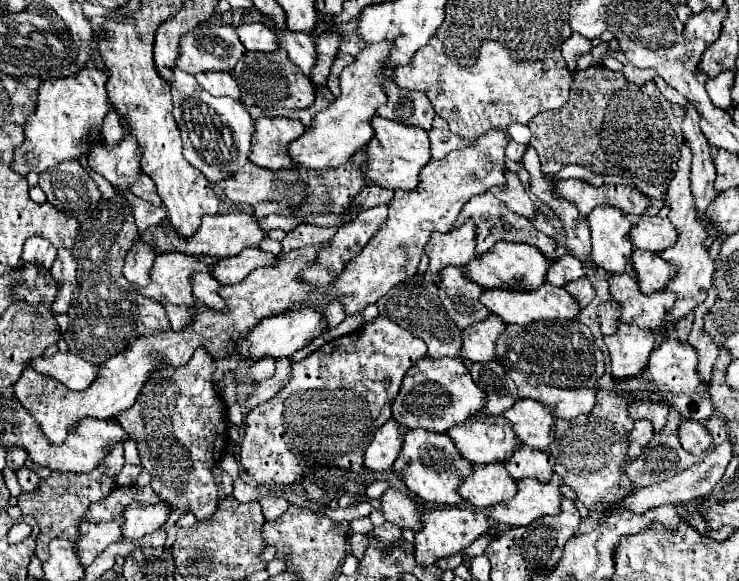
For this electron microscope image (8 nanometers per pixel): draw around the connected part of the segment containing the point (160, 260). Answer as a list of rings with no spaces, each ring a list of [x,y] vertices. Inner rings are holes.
[[[169,252],[169,254],[159,254],[153,262],[153,270],[149,272],[149,284],[147,286],[133,286],[141,296],[147,296],[155,302],[159,302],[169,318],[171,330],[181,330],[191,318],[189,318],[189,306],[195,304],[193,292],[191,292],[191,276],[199,270],[199,272],[211,272],[213,266],[205,266],[203,262],[199,262],[197,258],[189,256],[189,254],[181,254],[181,252]]]

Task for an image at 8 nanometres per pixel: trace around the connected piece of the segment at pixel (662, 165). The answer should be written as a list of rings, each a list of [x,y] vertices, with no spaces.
[[[595,64],[577,72],[565,106],[537,114],[527,126],[533,132],[531,146],[541,158],[543,174],[555,176],[563,166],[579,164],[603,176],[623,176],[647,196],[663,200],[685,142],[681,122],[683,108],[665,100],[655,82],[639,86],[625,80],[621,72]]]

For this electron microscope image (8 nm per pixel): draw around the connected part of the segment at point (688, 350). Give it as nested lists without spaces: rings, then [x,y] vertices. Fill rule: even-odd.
[[[669,330],[659,348],[653,350],[645,370],[641,370],[641,374],[637,374],[637,378],[625,378],[625,382],[617,382],[613,386],[613,392],[617,394],[625,394],[627,398],[631,398],[631,402],[639,402],[639,400],[661,400],[665,404],[669,404],[669,408],[677,410],[681,414],[681,418],[689,418],[689,420],[697,420],[697,422],[705,422],[713,412],[713,404],[709,398],[709,392],[705,390],[705,386],[699,382],[697,372],[697,352],[693,350],[693,346],[689,346],[687,342],[681,344],[677,340],[677,334],[673,330]],[[659,394],[663,398],[659,398]],[[691,396],[699,396],[701,398],[691,398]]]

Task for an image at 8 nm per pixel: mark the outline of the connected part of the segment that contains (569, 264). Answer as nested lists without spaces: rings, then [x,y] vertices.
[[[561,256],[557,262],[553,262],[553,266],[549,268],[549,274],[545,276],[545,282],[553,284],[553,286],[563,286],[571,280],[577,280],[583,276],[583,266],[575,256]]]

